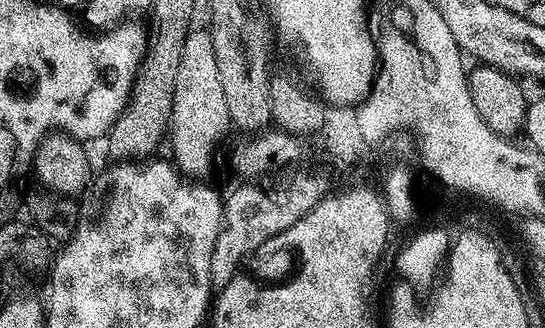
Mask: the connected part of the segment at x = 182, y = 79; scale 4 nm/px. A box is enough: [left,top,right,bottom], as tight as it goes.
[170,27,232,178]

